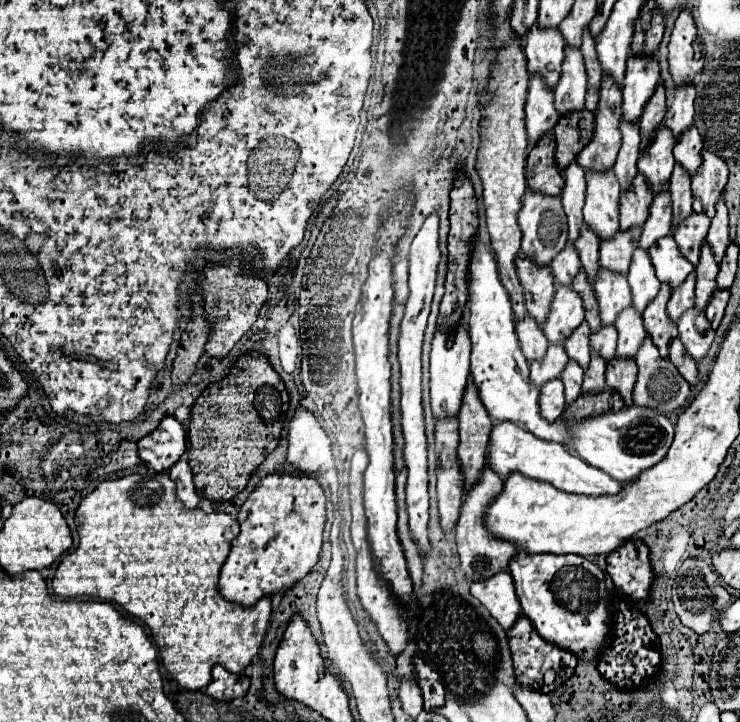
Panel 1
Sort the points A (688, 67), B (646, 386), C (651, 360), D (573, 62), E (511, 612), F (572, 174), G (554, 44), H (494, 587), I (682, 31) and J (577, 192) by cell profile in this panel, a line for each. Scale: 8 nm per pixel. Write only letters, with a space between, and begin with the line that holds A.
A I
B C
D
E H
F J
G

